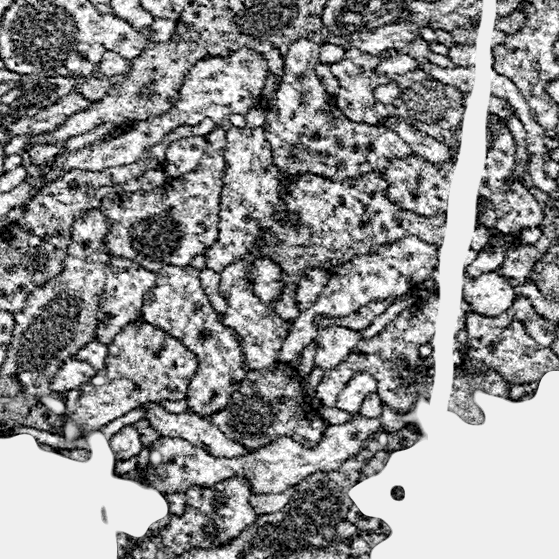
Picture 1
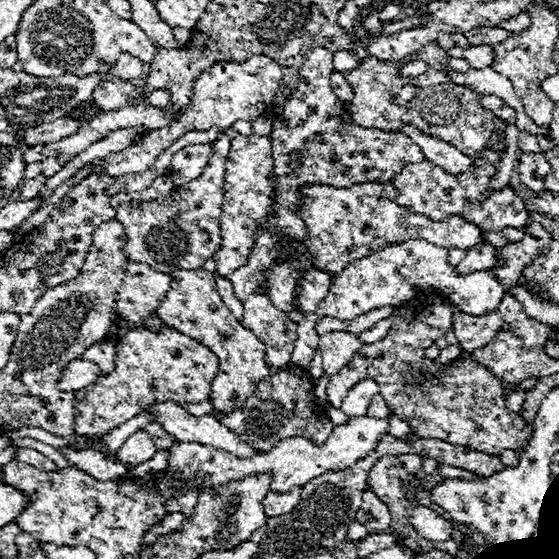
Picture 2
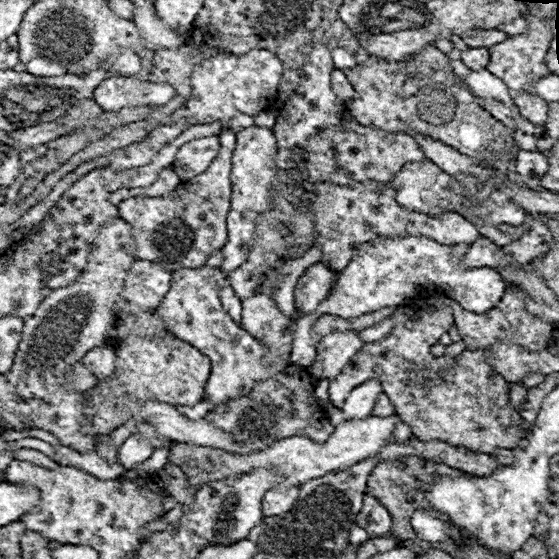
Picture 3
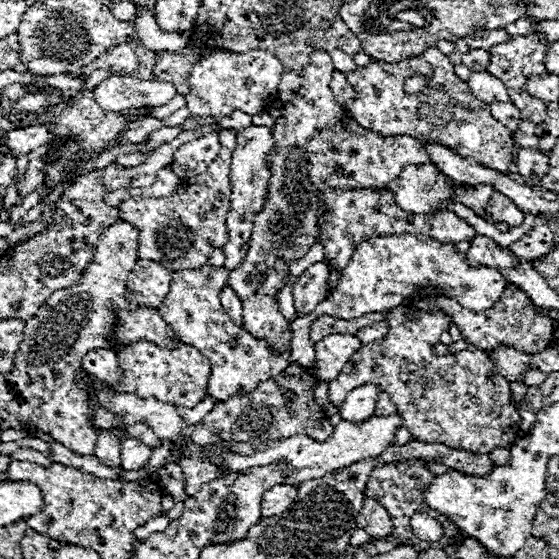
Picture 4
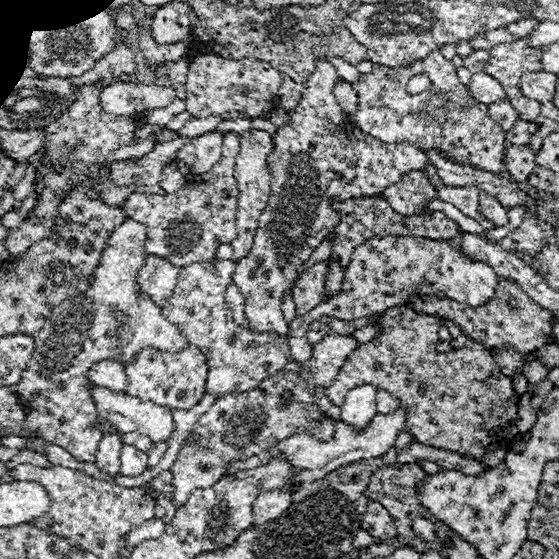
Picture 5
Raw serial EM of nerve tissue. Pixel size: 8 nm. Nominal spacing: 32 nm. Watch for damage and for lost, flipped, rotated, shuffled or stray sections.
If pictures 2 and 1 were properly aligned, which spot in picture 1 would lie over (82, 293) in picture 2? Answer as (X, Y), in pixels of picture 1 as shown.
(72, 291)

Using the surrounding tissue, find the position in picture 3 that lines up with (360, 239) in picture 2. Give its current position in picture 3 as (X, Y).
(362, 236)

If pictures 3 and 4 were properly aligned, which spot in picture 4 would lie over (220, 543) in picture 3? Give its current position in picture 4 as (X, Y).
(220, 543)

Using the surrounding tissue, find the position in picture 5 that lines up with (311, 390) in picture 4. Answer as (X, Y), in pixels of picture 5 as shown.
(310, 389)

